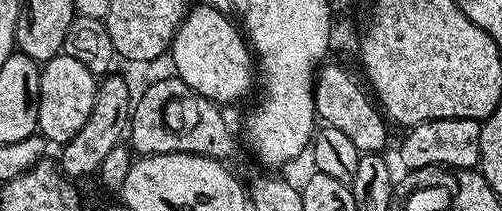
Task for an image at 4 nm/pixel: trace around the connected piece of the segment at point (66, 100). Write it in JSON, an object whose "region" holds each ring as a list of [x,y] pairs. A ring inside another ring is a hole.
{"region":[[[63,51],[41,65],[37,128],[46,142],[53,144],[54,141],[54,146],[60,147],[79,135],[83,123],[87,123],[87,117],[91,115],[91,107],[95,107],[97,83],[98,78],[87,71],[83,63],[71,59],[71,55]]]}

